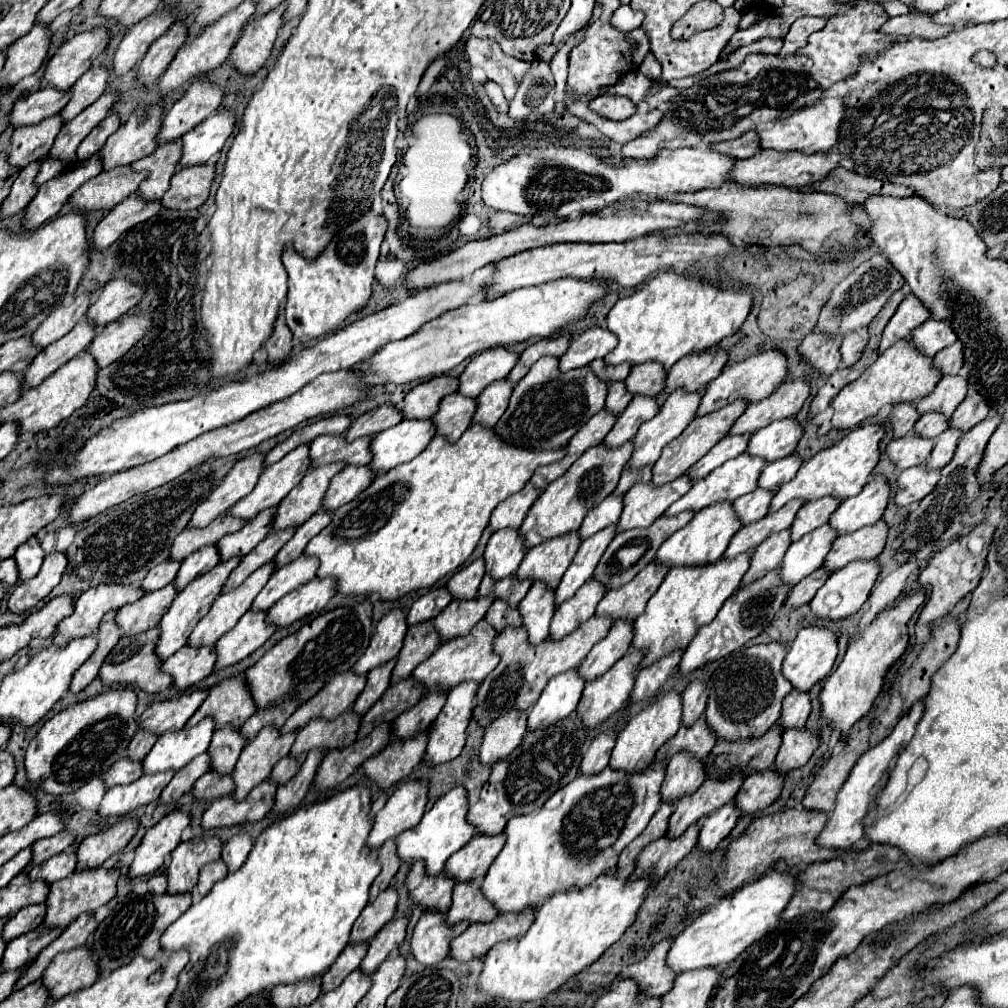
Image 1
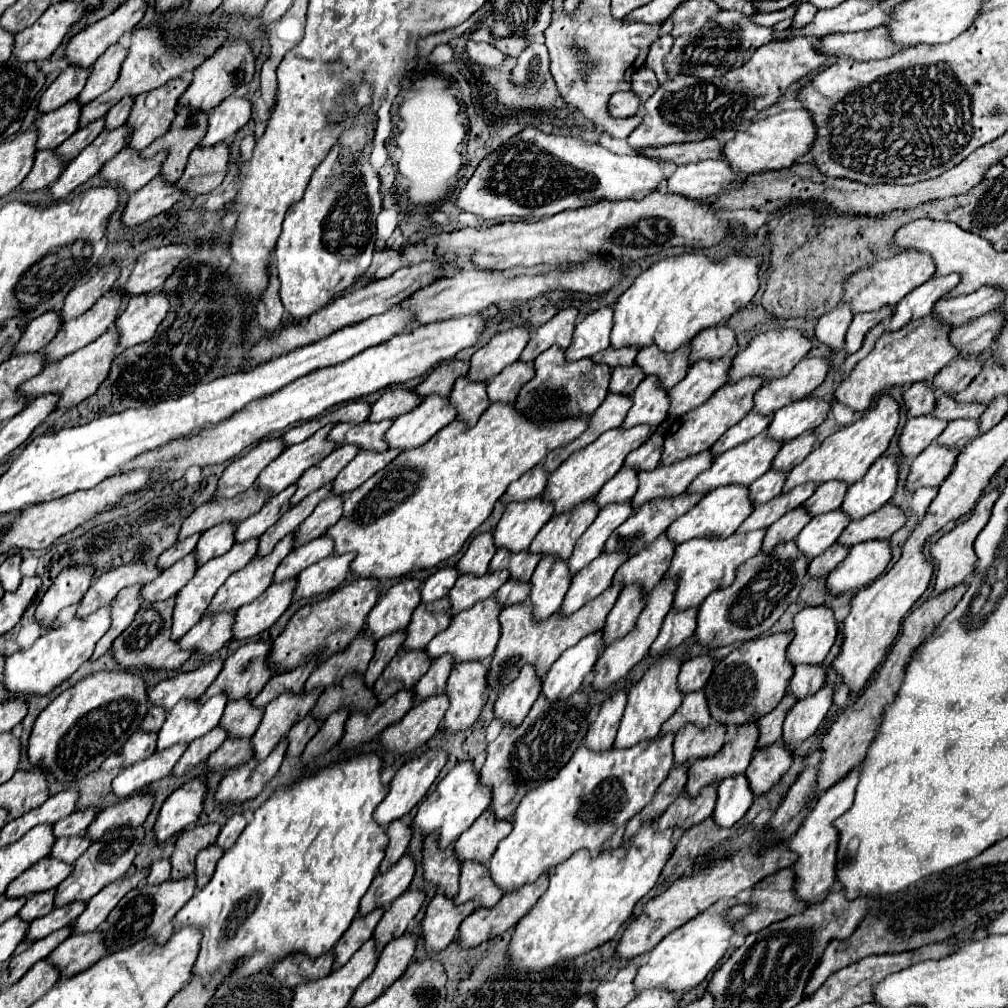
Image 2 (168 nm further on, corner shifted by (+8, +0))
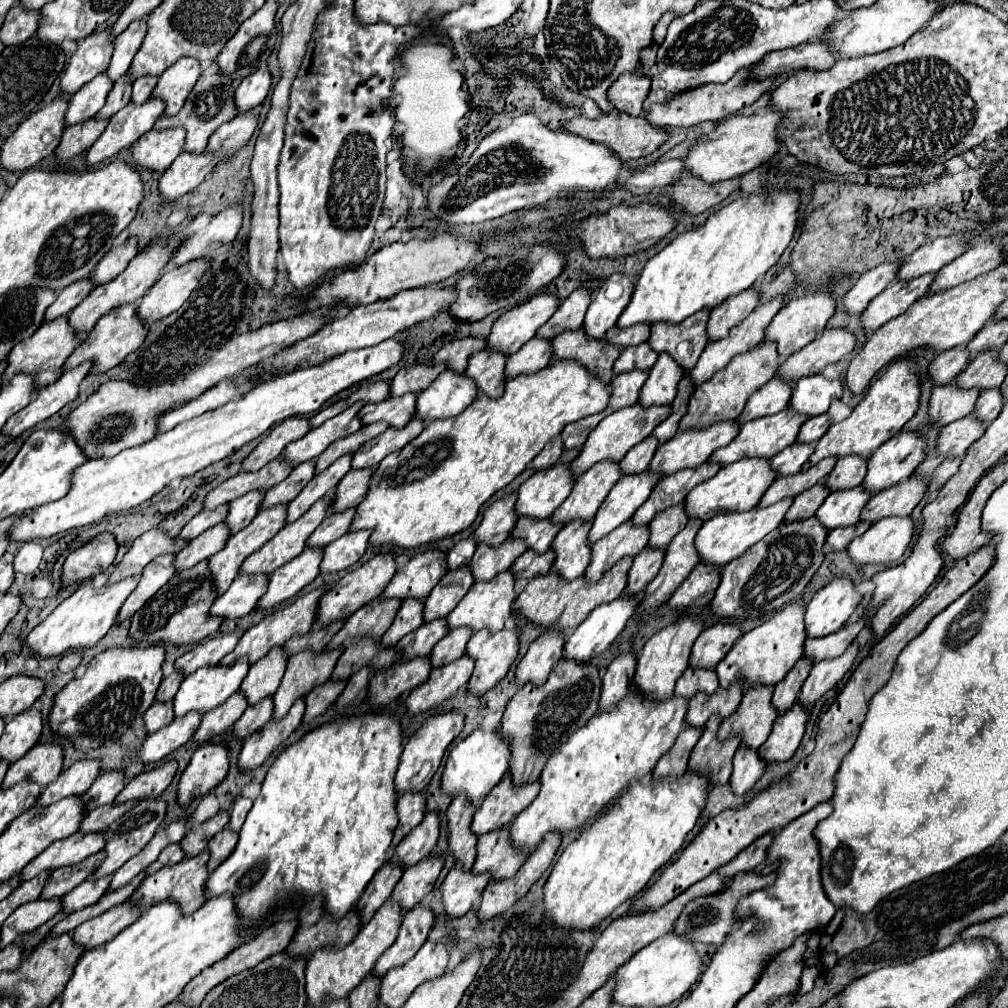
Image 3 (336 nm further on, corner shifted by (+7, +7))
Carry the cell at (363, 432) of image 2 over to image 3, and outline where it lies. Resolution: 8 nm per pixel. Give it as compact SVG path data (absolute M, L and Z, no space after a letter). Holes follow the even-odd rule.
M401 395L399 399L387 397L381 403L367 403L359 413L357 419L361 419L363 425L385 421L389 427L405 427L415 411L415 395Z

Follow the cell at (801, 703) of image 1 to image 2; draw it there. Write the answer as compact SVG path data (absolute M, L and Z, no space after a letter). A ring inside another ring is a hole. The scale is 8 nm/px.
M800 664L800 666L796 666L796 672L790 680L790 692L798 700L806 698L806 696L810 696L822 688L824 678L826 678L826 666L824 664L818 664L818 666Z

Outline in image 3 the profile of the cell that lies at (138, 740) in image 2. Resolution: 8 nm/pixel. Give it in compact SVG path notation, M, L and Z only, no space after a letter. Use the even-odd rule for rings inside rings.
M167 703L167 705L151 705L145 715L143 715L143 721L145 721L145 731L147 735L153 735L157 733L159 729L163 729L165 725L169 725L173 721L173 705Z

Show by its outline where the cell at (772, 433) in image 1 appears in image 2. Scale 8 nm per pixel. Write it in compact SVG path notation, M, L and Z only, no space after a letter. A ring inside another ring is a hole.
M808 396L798 402L792 402L780 408L778 412L774 412L770 426L766 428L766 434L782 442L798 438L818 428L826 420L828 408L830 408L830 402L826 402L824 398Z

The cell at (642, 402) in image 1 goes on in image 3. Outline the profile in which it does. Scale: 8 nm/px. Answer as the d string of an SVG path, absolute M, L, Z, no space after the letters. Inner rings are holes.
M659 355L655 367L649 371L649 377L639 393L641 407L671 405L677 393L677 385L683 377L683 369L669 359L669 355Z

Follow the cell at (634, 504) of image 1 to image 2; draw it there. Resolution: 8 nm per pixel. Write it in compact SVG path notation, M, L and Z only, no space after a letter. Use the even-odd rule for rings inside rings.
M704 450L704 452L698 452L684 460L672 462L668 466L660 464L654 470L640 472L638 474L640 484L638 484L636 496L632 498L632 506L638 510L648 500L682 494L700 472L704 472L712 466L712 462L714 462L712 452Z

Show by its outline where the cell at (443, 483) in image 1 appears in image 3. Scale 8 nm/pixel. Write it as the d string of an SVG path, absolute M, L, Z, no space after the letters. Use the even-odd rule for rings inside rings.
M557 361L539 373L509 379L505 393L499 399L479 395L461 415L453 419L429 421L419 437L407 443L401 451L383 459L383 463L377 465L371 475L369 491L361 505L357 505L349 531L369 529L373 531L373 547L391 545L399 549L413 549L451 537L467 529L477 519L481 505L493 493L511 483L527 467L527 463L563 431L565 425L601 413L607 403L609 385L599 383L583 365L577 365L577 361Z

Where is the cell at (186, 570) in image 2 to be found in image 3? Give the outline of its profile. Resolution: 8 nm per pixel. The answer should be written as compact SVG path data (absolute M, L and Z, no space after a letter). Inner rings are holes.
M223 523L211 527L209 531L201 533L197 539L189 541L185 545L185 549L177 553L177 557L173 561L173 567L177 569L177 573L179 571L185 571L185 569L191 569L199 561L209 559L211 555L215 555L217 551L221 551L225 547L227 539L229 539L229 533L225 531L225 525Z

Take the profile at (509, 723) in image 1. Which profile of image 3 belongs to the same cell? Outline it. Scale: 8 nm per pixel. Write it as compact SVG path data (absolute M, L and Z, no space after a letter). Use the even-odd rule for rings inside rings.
M543 633L539 639L535 639L515 669L515 681L519 685L543 685L549 677L553 663L561 659L561 643L565 643L563 635Z

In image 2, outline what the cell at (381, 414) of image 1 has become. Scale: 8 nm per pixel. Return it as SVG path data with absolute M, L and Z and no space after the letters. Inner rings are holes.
M392 388L382 394L378 402L372 404L372 414L370 422L380 422L384 418L398 418L406 412L410 412L414 406L418 406L424 398L420 398L414 390L404 390L404 388Z

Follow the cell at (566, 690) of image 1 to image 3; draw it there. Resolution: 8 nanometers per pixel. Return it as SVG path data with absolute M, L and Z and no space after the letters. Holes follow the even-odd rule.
M619 597L615 603L605 603L593 609L591 615L565 639L563 659L587 663L603 653L623 631L629 617L633 617L637 603L639 597Z

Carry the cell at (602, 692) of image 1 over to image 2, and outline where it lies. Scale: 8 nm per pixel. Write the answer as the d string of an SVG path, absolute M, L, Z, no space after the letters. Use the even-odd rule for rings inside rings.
M662 578L662 580L648 592L646 606L644 606L642 614L638 616L636 626L634 626L624 638L616 640L616 642L612 642L610 646L604 648L602 656L598 658L598 662L596 662L596 666L594 666L596 678L594 678L592 686L594 686L596 690L604 690L604 688L616 684L620 678L624 678L624 676L632 670L634 664L638 664L638 662L648 654L652 642L656 640L656 636L658 636L658 632L660 632L660 626L662 626L664 616L670 612L668 606L672 606L672 590L676 590L676 586L672 586L672 582L664 582L664 578Z

